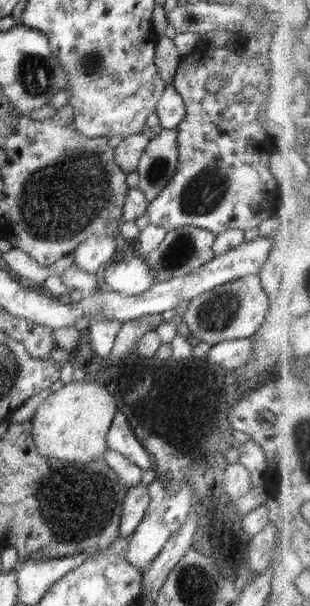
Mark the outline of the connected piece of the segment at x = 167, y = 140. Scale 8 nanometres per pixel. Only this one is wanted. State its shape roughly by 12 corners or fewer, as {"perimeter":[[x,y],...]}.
{"perimeter":[[177,131],[150,137],[136,168],[149,203],[178,163]]}

